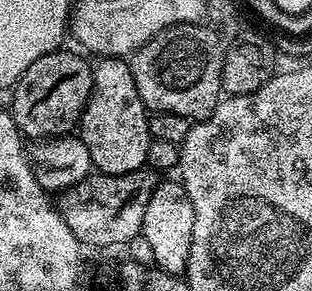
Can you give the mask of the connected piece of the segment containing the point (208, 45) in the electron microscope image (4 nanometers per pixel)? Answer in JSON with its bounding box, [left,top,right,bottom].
[129,24,224,119]

